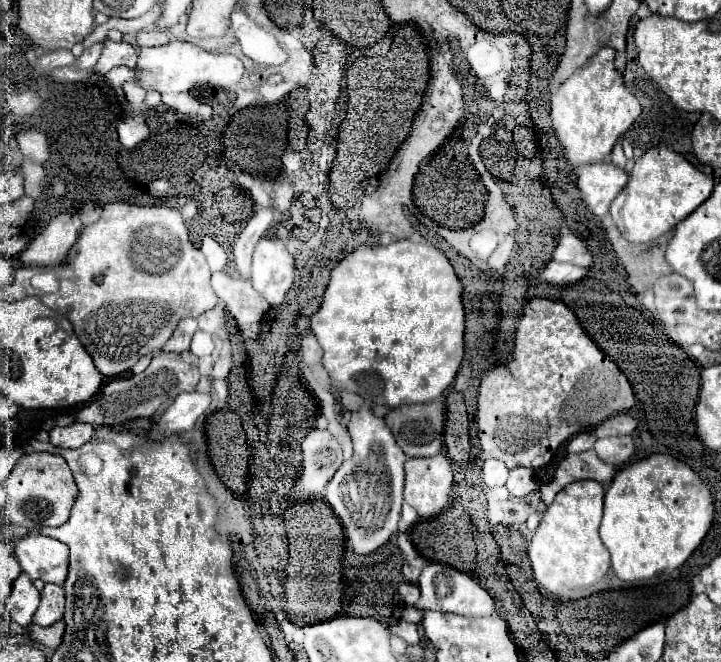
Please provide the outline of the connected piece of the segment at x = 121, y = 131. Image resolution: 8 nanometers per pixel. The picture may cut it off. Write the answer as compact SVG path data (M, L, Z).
M123 118L117 124L117 134L123 148L135 148L139 142L149 138L149 126L143 118Z

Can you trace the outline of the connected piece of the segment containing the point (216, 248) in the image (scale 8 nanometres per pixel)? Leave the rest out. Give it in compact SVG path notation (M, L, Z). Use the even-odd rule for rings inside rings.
M204 236L201 241L200 250L205 255L207 262L216 265L226 265L228 254L222 246L219 246L211 236Z

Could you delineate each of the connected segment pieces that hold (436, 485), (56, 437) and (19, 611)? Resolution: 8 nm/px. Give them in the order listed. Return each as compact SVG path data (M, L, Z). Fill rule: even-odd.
M437 454L433 458L409 458L405 462L405 502L413 506L421 518L437 516L437 512L445 510L451 504L451 488L453 474L445 454Z
M69 424L69 426L55 426L49 434L51 434L51 444L59 446L59 448L77 448L83 446L91 440L93 436L93 426L91 424Z
M21 574L7 600L7 612L19 626L29 626L31 618L39 606L39 590L33 586L33 582L27 578L27 574Z

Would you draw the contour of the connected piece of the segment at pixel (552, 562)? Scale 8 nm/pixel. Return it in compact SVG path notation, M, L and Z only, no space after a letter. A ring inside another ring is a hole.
M579 480L573 482L569 486L565 486L553 500L551 506L547 506L541 524L537 526L527 554L535 572L535 580L551 594L557 594L561 590L577 590L577 588L585 588L591 586L595 582L599 582L607 570L609 570L609 552L605 550L605 546L601 544L599 538L599 522L601 522L601 512L603 512L603 496L605 496L605 486L595 482L595 480Z

